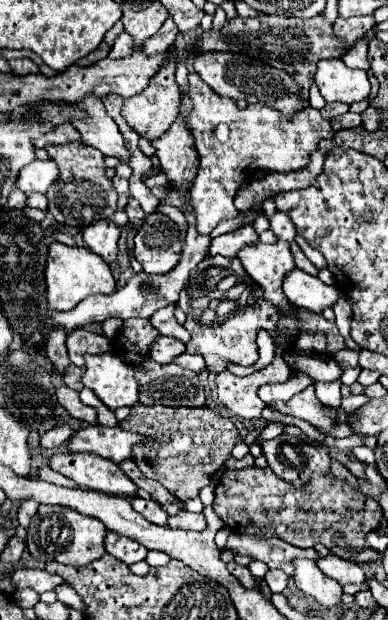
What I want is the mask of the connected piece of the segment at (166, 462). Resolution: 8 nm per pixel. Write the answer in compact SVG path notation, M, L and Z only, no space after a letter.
M136 403L120 427L140 435L152 435L156 439L156 443L148 447L138 447L134 455L138 459L134 461L146 477L162 483L182 501L198 497L200 489L210 483L208 469L220 469L228 459L230 449L238 443L236 425L208 407L146 407Z

